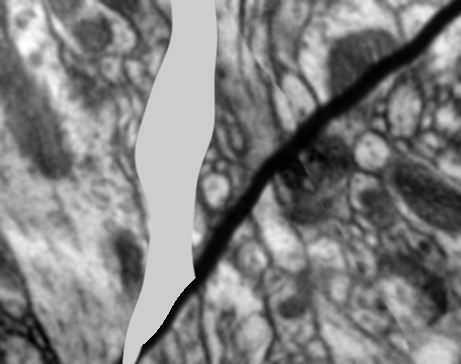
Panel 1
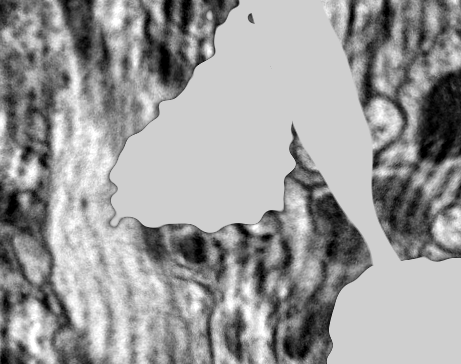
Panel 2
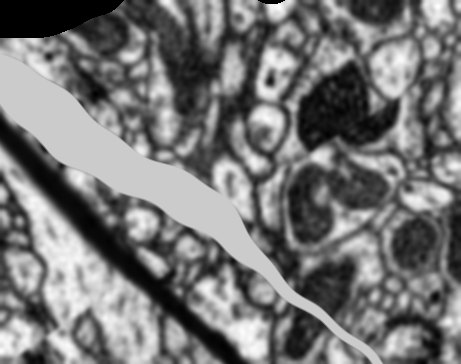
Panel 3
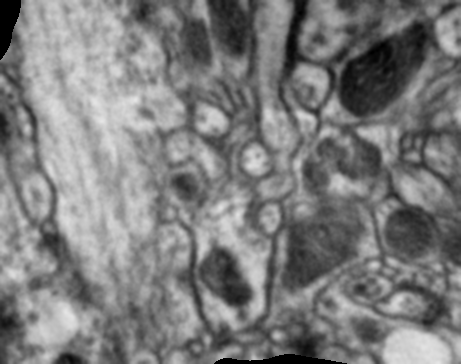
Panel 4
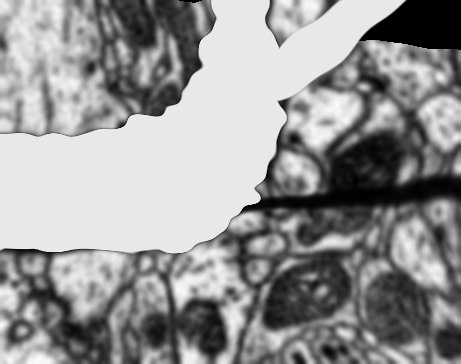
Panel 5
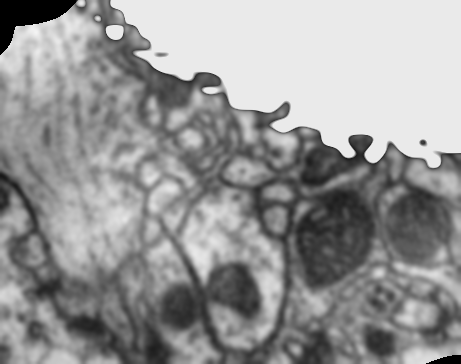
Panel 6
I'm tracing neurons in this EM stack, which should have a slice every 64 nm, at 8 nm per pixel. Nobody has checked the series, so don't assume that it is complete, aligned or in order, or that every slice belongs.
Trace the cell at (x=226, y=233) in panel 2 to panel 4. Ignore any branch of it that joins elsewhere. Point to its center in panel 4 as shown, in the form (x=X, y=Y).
(x=214, y=166)

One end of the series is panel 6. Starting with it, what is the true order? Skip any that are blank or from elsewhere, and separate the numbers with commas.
6, 5, 4, 3, 2, 1

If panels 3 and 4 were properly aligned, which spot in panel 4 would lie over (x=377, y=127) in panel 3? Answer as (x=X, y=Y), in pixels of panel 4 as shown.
(x=388, y=100)

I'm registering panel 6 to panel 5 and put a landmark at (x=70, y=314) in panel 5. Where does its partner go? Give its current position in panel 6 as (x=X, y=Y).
(x=85, y=307)

